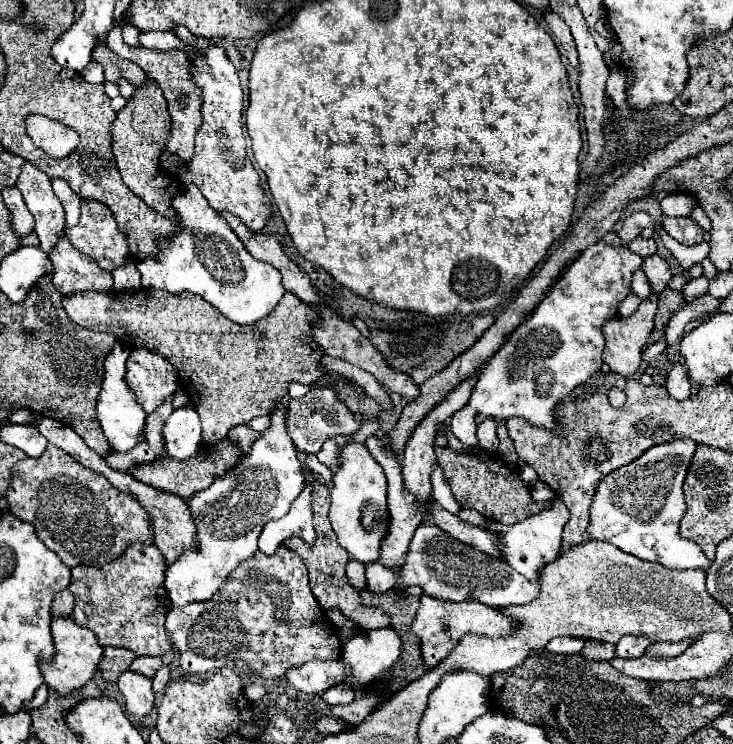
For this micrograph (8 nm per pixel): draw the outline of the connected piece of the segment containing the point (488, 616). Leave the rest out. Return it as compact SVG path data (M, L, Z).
M420 596L420 610L416 614L416 622L412 626L412 632L422 640L422 658L426 668L434 668L452 652L452 646L456 646L458 638L464 634L484 634L484 636L496 636L506 634L516 628L516 622L508 622L496 608L484 606L480 602L444 602L430 596Z

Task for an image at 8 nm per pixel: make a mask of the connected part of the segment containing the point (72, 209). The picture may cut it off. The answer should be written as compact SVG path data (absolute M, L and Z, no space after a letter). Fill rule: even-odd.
M62 178L52 180L52 186L54 186L54 192L60 198L64 210L66 210L66 228L76 226L78 224L78 216L80 216L80 196Z

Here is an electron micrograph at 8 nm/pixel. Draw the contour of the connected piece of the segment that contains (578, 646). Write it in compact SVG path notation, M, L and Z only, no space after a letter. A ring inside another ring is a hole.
M560 636L548 644L548 650L558 654L580 654L582 648L584 648L584 640L574 636Z

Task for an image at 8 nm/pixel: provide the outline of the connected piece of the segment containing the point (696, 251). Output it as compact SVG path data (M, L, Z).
M660 232L660 242L674 254L674 258L680 264L680 268L686 270L686 272L694 264L702 262L708 256L708 250L710 250L710 244L708 242L702 242L702 244L696 244L696 246L684 246L684 244L676 242L674 238L670 238L666 232Z

